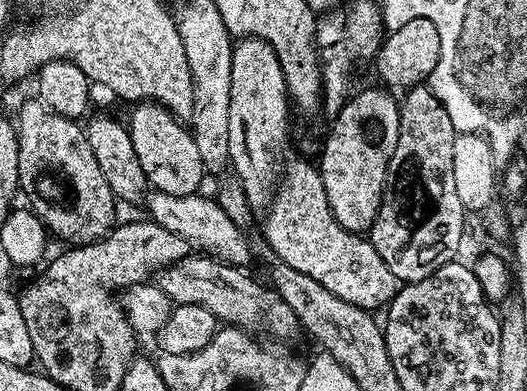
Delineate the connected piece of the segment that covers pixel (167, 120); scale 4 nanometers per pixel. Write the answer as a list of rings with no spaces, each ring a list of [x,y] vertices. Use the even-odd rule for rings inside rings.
[[[141,102],[130,107],[131,119],[125,125],[133,142],[133,152],[137,152],[137,161],[141,164],[141,172],[145,172],[147,184],[151,190],[169,192],[169,196],[189,196],[200,189],[199,181],[205,177],[201,164],[201,155],[197,152],[197,144],[193,144],[190,129],[182,121],[172,117],[163,106],[155,102]]]

